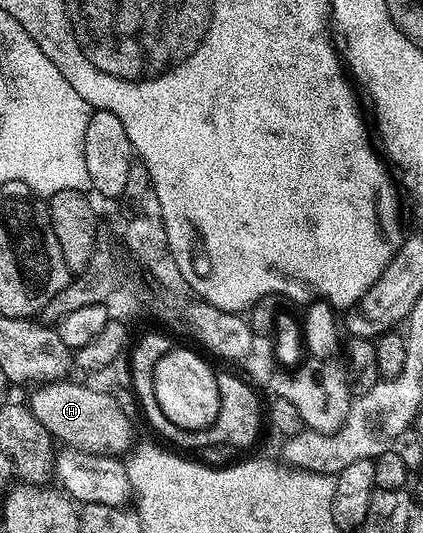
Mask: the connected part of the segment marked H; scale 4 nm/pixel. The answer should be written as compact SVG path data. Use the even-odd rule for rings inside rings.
M70 382L45 383L33 390L35 393L28 400L28 406L36 417L36 421L40 421L40 425L44 425L44 429L48 429L48 433L59 444L66 443L62 445L69 445L75 451L84 451L88 455L125 456L135 446L134 427L130 424L130 419L126 416L125 409L118 404L117 397L109 395L106 391L97 391L94 387L85 387L82 383Z

